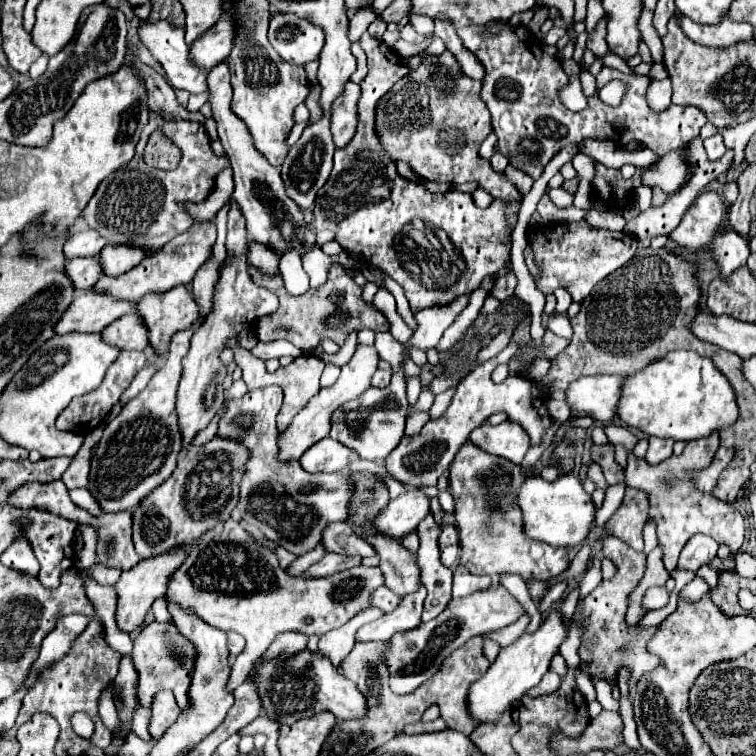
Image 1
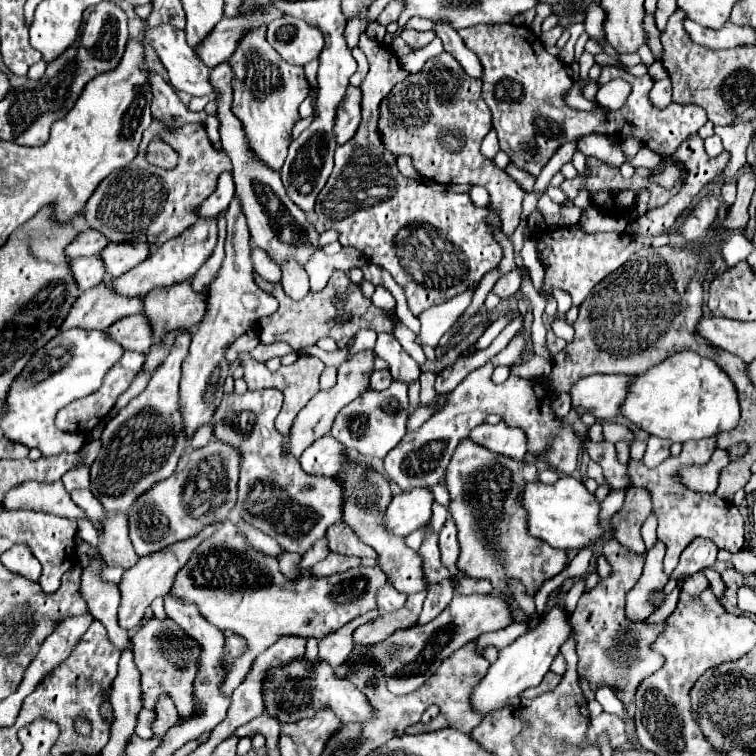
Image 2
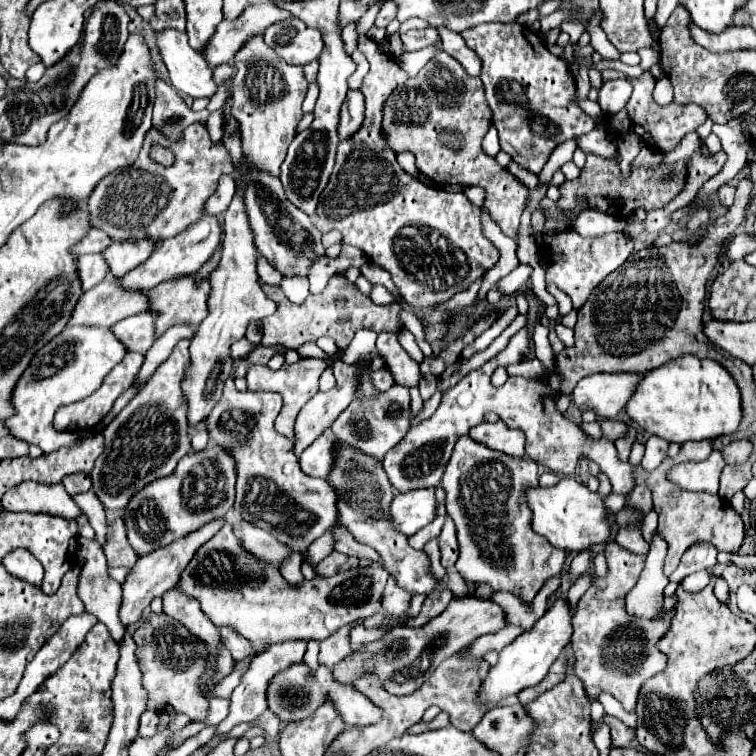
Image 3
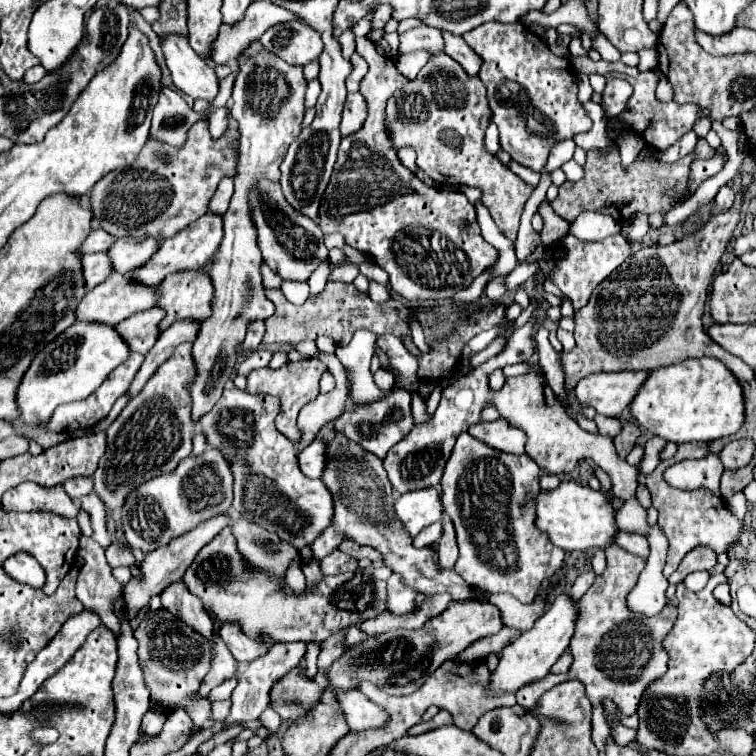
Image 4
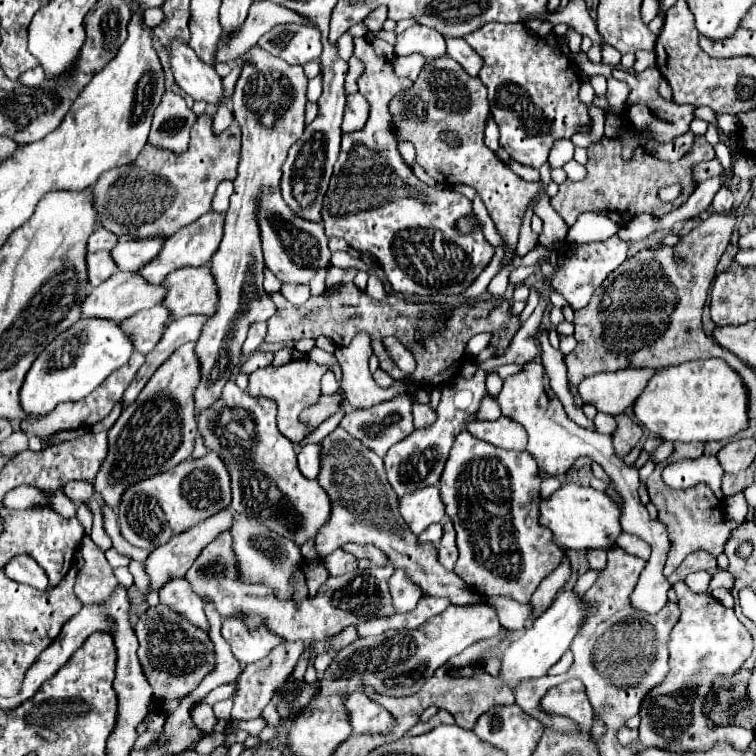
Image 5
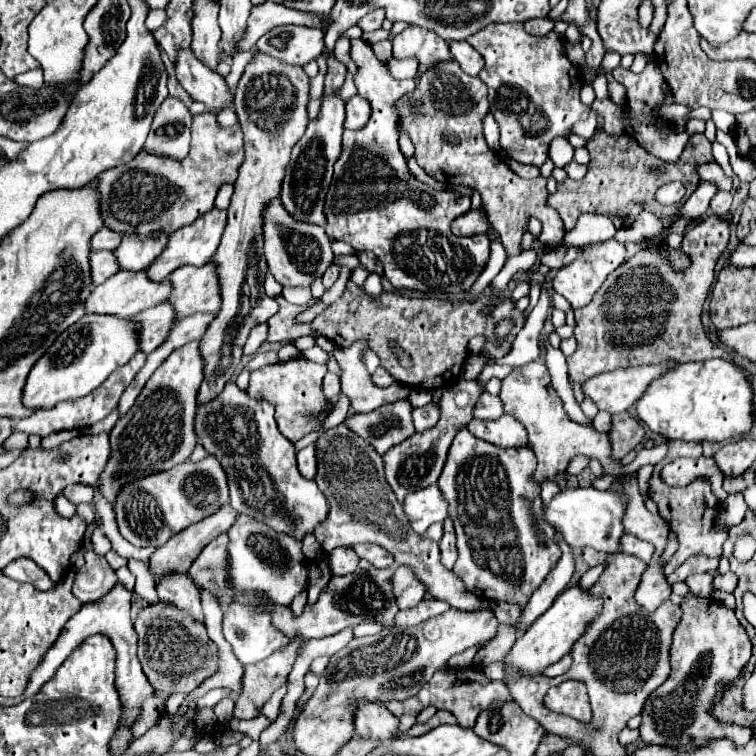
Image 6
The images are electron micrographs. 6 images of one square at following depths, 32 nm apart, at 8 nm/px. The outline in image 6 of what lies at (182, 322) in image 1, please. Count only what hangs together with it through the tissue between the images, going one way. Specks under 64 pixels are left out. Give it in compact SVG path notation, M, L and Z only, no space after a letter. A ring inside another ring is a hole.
M208 262L202 268L182 266L170 274L170 284L174 290L170 302L176 308L180 318L196 312L218 312L222 304L220 282L218 282L218 264Z

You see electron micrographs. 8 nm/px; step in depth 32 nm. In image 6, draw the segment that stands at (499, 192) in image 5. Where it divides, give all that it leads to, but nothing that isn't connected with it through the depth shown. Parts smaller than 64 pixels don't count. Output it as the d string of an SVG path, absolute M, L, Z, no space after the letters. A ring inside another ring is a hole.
M456 62L436 66L420 76L416 90L406 94L406 98L398 102L398 108L402 126L416 148L414 158L420 168L438 182L476 188L482 194L490 224L500 234L508 256L522 252L522 236L530 218L542 222L540 240L544 244L560 242L564 238L566 232L558 212L546 204L546 178L520 178L494 150L488 148L482 134L482 118L488 112L488 98L486 84L480 78L464 74Z

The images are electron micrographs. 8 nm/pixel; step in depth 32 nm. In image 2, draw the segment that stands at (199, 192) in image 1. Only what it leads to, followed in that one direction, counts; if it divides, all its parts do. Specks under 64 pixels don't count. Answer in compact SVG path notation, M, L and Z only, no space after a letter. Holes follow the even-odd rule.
M152 122L144 131L142 146L134 162L104 178L86 202L86 222L90 228L106 234L112 242L148 240L150 244L162 244L182 234L200 218L198 208L216 190L216 180L222 172L232 172L230 156L212 146L204 124L182 126L178 134L170 136L164 126ZM153 138L168 142L178 152L176 168L164 170L146 160L147 147Z

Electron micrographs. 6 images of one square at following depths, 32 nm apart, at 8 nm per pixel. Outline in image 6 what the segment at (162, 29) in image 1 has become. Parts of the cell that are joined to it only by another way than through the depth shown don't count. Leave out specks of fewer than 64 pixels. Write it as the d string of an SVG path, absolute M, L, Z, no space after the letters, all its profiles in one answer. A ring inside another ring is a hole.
M180 52L176 60L176 76L196 102L206 104L206 108L216 114L234 102L234 92L224 76L206 68L192 52Z

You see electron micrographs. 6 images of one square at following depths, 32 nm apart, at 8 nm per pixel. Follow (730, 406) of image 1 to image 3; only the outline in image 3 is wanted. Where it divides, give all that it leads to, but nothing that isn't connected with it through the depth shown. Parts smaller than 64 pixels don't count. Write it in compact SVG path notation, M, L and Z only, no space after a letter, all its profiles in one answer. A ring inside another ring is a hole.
M682 356L658 370L646 372L626 404L626 414L648 434L668 442L714 440L724 434L734 434L742 422L740 388L718 360Z

